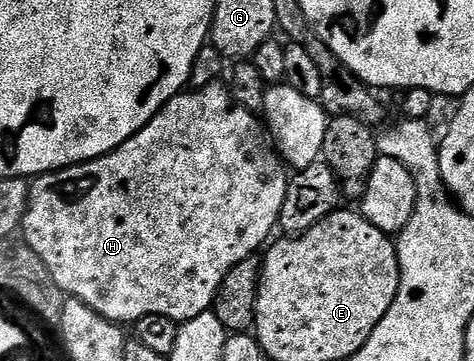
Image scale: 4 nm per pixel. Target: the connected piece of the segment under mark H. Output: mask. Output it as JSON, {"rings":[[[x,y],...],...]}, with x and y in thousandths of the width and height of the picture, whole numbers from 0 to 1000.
{"rings":[[[462,227],[365,266],[287,374],[270,382],[270,393],[255,399],[241,421],[78,490],[63,510],[63,546],[42,643],[57,681],[89,717],[110,759],[118,792],[127,792],[141,823],[177,837],[203,859],[203,870],[238,886],[251,903],[281,900],[312,870],[346,870],[346,881],[386,892],[445,861],[464,803],[464,781],[473,781],[481,748],[498,737],[498,726],[515,726],[515,715],[538,706],[546,695],[542,687],[551,690],[572,662],[570,640],[586,632],[605,507],[608,465],[591,449],[589,429],[574,407],[555,335],[538,313],[515,305],[515,294],[500,288],[483,241]]]}

